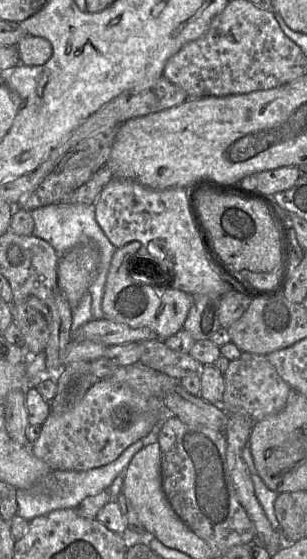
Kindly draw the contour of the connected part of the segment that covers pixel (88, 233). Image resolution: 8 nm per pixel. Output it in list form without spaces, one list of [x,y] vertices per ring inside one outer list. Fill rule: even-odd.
[[[61,202],[40,207],[30,212],[34,220],[33,234],[48,242],[59,257],[78,244],[92,243],[100,252],[100,264],[97,274],[90,284],[88,292],[92,297],[92,315],[94,319],[105,319],[102,308],[105,285],[112,257],[117,250],[109,241],[96,221],[93,206],[82,203]]]

